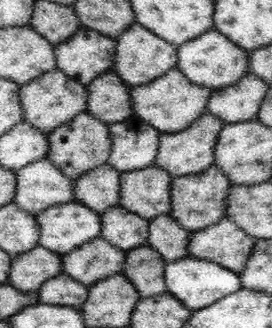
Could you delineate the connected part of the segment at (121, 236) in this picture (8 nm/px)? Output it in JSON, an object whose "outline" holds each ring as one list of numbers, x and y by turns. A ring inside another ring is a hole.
{"outline":[[121,205,100,212,100,237,125,251,145,245,149,226,149,219]]}

